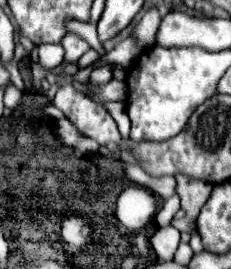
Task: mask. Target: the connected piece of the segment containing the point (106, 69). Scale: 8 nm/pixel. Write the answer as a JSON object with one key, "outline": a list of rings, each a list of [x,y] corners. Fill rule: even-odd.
{"outline":[[[102,65],[102,67],[94,67],[92,71],[92,79],[96,83],[106,83],[112,79],[112,67],[110,65]]]}

